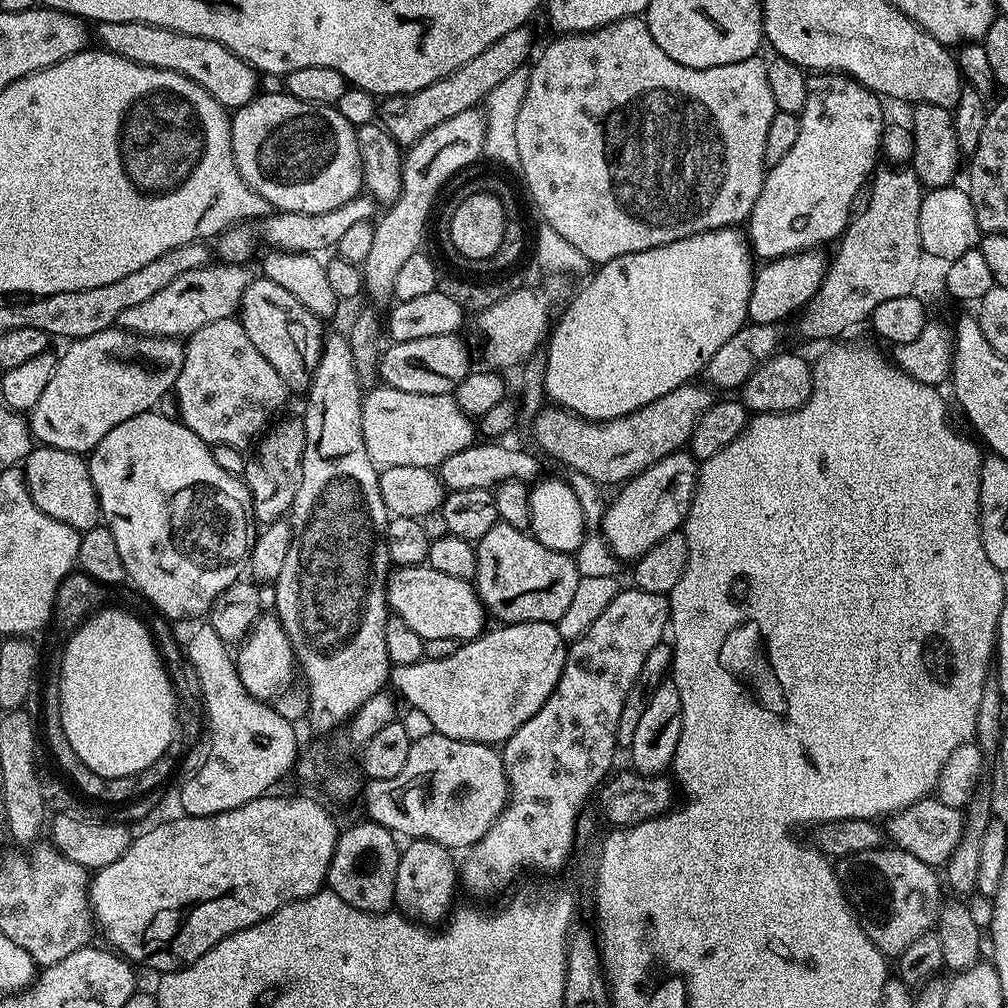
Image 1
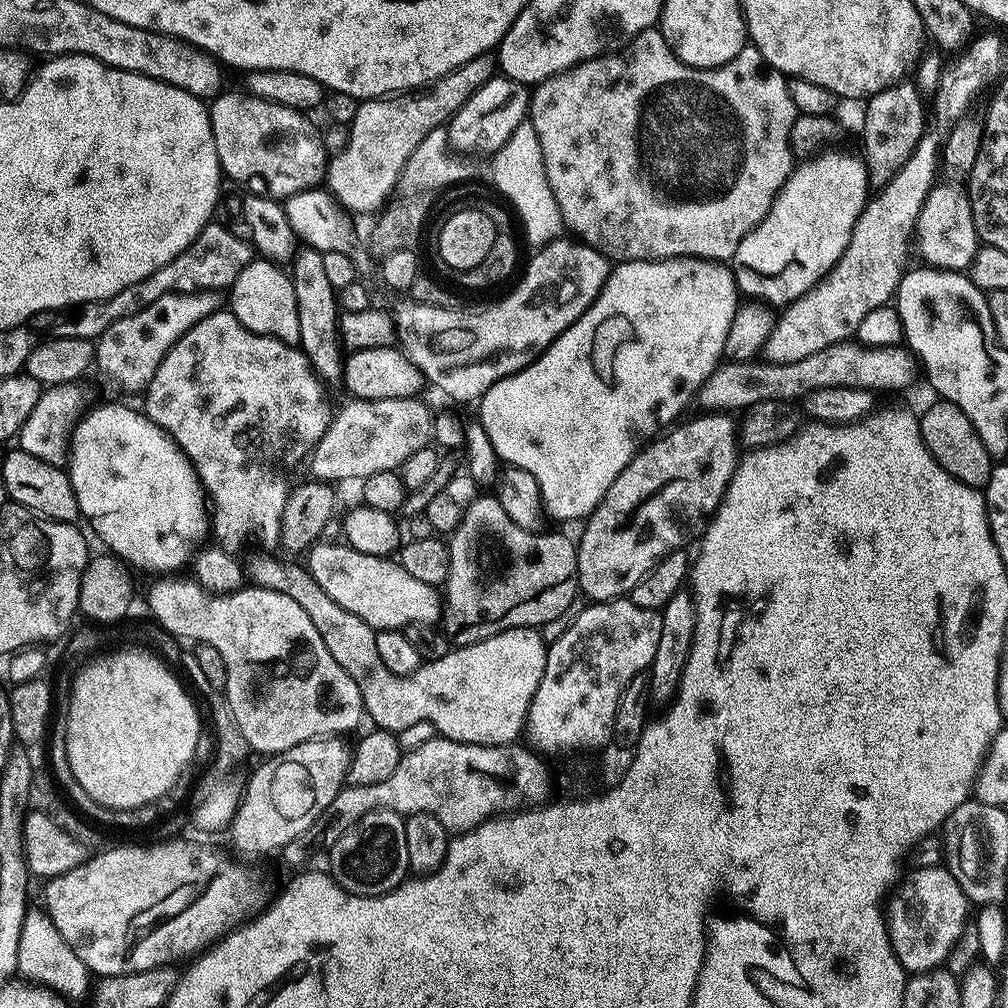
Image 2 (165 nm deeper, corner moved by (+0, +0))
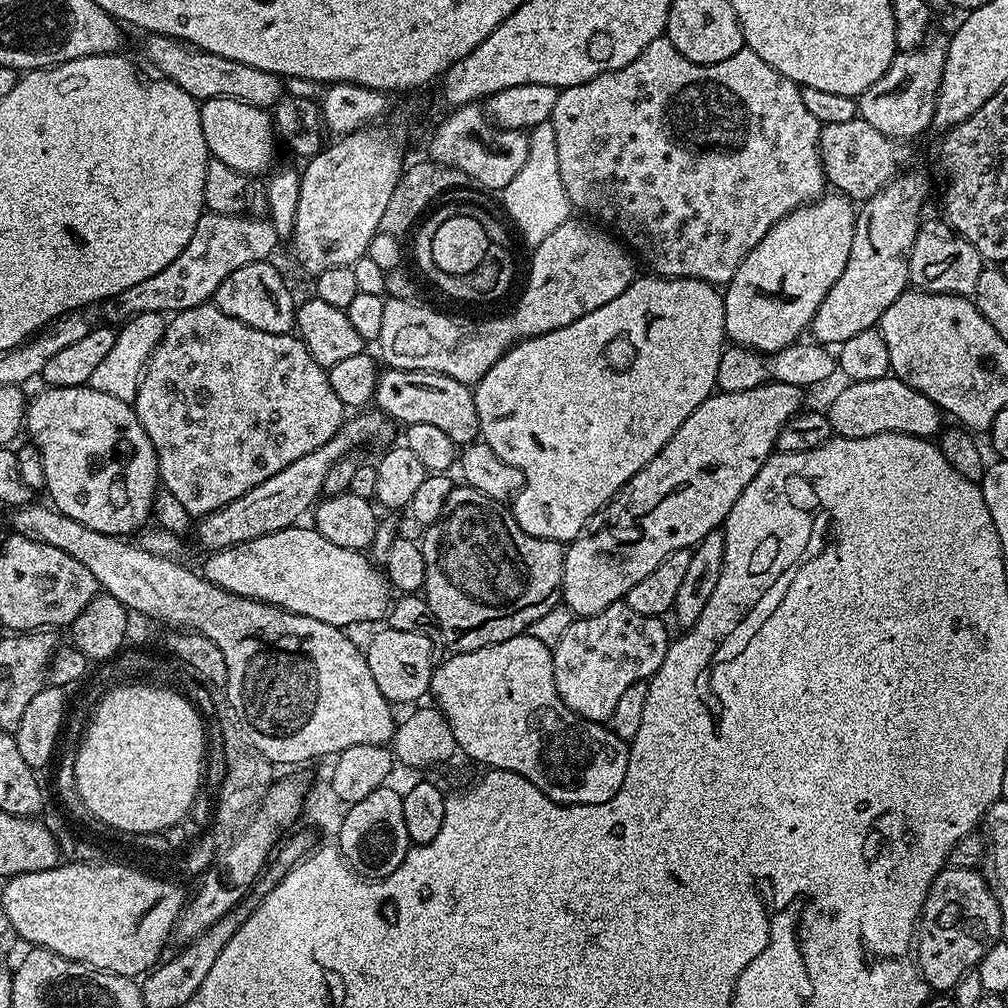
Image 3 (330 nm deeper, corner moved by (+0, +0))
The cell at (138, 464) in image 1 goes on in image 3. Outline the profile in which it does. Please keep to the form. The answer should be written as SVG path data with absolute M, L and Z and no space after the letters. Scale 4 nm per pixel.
M91 386L45 387L43 391L33 400L31 397L27 401L24 428L32 435L31 447L35 448L40 456L44 471L44 488L46 493L48 492L47 499L51 507L74 518L74 522L82 522L82 526L98 530L107 536L128 538L131 537L131 532L139 533L153 515L152 503L161 478L156 451L142 422L138 422L135 407L122 402L122 398L102 394L102 390L94 390Z

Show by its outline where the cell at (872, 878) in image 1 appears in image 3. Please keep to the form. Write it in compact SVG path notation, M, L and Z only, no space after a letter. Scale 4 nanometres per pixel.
M945 866L934 878L926 894L926 902L920 911L920 919L914 933L914 960L925 984L936 994L951 993L952 988L990 950L992 944L1001 939L1002 914L994 894L988 889L983 875L977 869L958 870L955 866Z

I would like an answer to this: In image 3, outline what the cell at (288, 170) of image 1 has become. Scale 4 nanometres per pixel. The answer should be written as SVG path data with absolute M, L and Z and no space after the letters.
M219 96L216 100L206 100L200 104L200 117L202 134L206 134L206 146L215 159L226 162L226 166L234 166L234 170L249 174L267 173L273 167L278 133L273 117L265 109Z

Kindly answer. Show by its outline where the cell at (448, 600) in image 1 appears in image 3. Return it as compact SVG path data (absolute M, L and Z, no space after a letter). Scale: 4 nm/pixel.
M300 527L283 528L274 534L259 536L211 553L204 568L202 567L204 579L230 594L238 594L242 598L250 598L263 604L273 604L275 608L285 608L294 614L318 618L318 622L332 624L335 628L347 629L348 624L383 621L390 607L390 585L385 573L379 567L373 566L363 551L334 546L334 542L330 542L330 538L322 538L315 527Z

